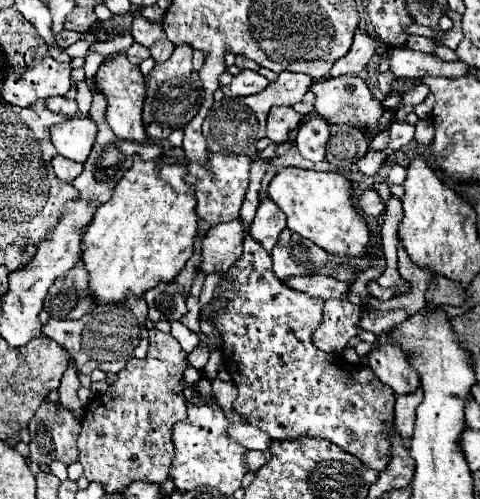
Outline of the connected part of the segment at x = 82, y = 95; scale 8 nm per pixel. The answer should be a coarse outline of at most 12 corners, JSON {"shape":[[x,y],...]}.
{"shape":[[85,81],[78,82],[79,114],[87,116],[92,93]]}

